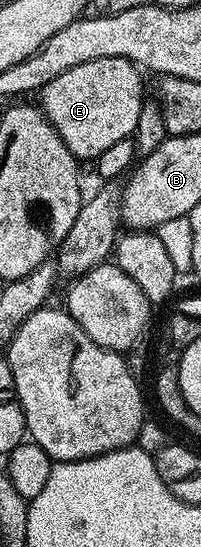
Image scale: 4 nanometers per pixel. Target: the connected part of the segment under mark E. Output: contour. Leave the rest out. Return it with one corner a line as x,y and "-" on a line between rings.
125,58
86,60
86,64
77,64
70,72
62,72
62,76
50,80
50,84
39,91
39,105
77,160
98,159
106,148
118,144
118,140
132,137
140,109
146,104
139,73
141,71

